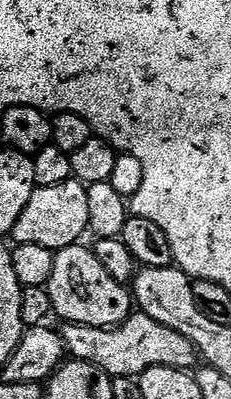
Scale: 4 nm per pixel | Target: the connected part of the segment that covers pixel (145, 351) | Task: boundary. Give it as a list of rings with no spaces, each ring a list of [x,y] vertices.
[[[142,311],[130,313],[122,325],[114,325],[107,329],[70,321],[60,326],[59,332],[70,358],[91,363],[112,378],[137,379],[151,367],[175,367],[189,371],[199,361],[197,348],[190,339],[185,339],[178,331],[155,322],[150,315]]]

